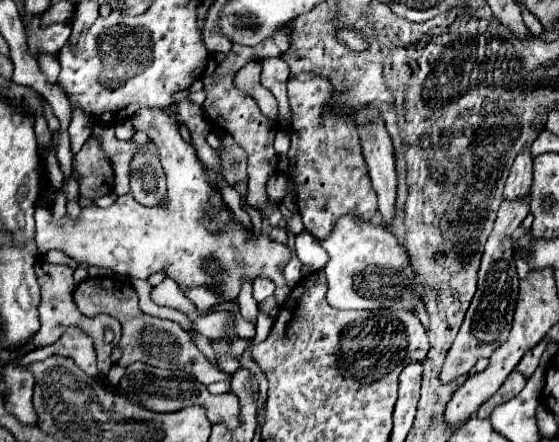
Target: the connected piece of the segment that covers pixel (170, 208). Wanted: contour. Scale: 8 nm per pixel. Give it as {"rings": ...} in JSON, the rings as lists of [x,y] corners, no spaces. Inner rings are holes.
{"rings":[[[139,109],[131,117],[131,123],[135,129],[145,131],[159,147],[161,165],[167,177],[163,205],[145,207],[131,195],[123,195],[117,197],[109,209],[87,207],[81,211],[79,219],[65,215],[59,221],[55,221],[47,209],[39,207],[35,211],[37,253],[43,255],[51,249],[59,249],[79,263],[111,269],[121,277],[147,279],[149,275],[163,271],[183,293],[195,287],[207,287],[229,303],[237,301],[243,279],[253,283],[257,277],[267,277],[277,285],[275,297],[283,303],[291,291],[283,279],[283,267],[293,255],[291,247],[265,233],[255,233],[255,229],[243,227],[235,215],[231,215],[221,229],[211,231],[207,223],[219,221],[219,213],[211,205],[215,189],[207,183],[207,169],[195,149],[179,135],[175,117],[161,109]]]}

